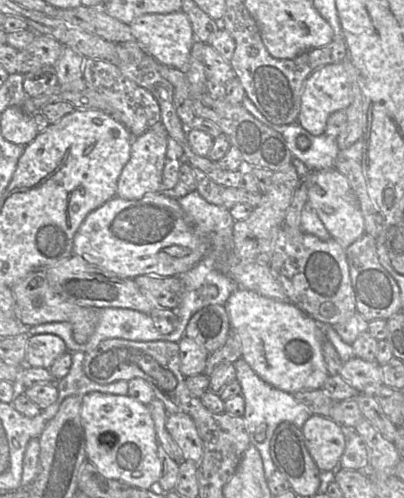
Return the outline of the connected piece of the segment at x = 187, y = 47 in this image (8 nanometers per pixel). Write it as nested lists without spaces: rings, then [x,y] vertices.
[[[178,11],[170,14],[145,14],[131,24],[136,42],[143,46],[159,63],[187,73],[192,46],[196,40],[188,16]]]

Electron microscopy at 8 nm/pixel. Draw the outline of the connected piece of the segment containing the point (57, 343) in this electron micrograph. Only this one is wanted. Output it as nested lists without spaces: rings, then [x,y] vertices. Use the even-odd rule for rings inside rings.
[[[31,335],[26,345],[24,364],[33,368],[48,369],[56,358],[66,352],[64,340],[56,335]]]

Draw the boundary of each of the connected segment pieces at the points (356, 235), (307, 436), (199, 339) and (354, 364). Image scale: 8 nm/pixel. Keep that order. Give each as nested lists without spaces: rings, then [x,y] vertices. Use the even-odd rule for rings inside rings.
[[[335,167],[311,171],[307,176],[307,191],[307,205],[317,214],[331,237],[344,248],[366,234],[359,202],[348,179]]]
[[[312,414],[305,421],[301,431],[303,433],[305,445],[320,471],[332,472],[336,468],[339,468],[339,460],[346,446],[347,431],[353,430],[346,430],[328,417]]]
[[[214,304],[201,308],[190,318],[185,337],[212,353],[225,344],[230,331],[231,324],[225,307]]]
[[[359,357],[342,364],[339,375],[358,393],[374,395],[383,385],[380,365]]]

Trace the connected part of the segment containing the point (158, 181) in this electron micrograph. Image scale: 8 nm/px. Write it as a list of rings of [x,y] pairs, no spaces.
[[[160,122],[134,138],[130,159],[118,179],[116,192],[118,197],[126,200],[139,200],[149,193],[161,193],[168,141],[168,133]]]

